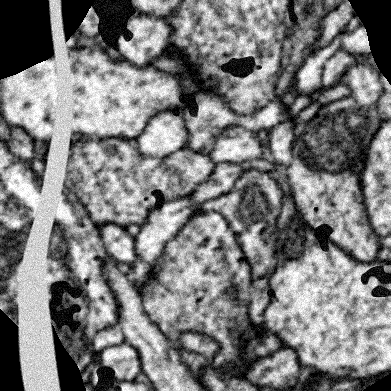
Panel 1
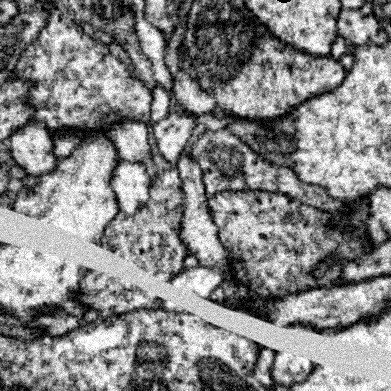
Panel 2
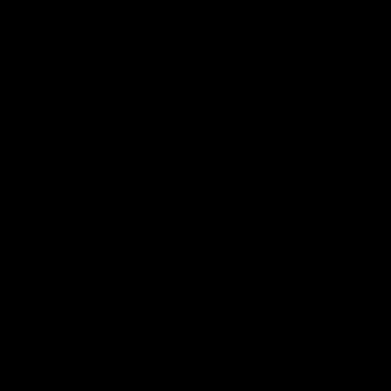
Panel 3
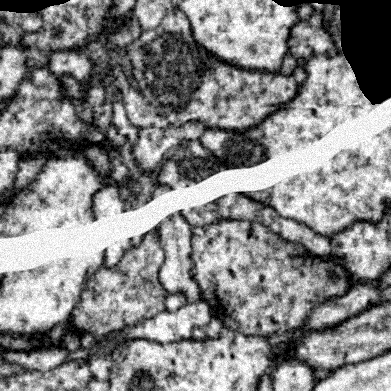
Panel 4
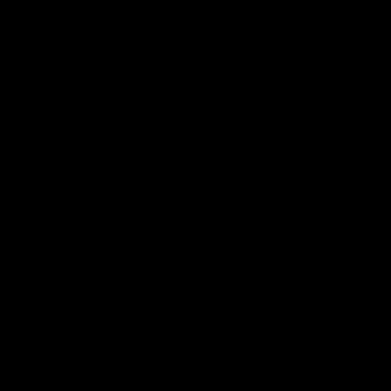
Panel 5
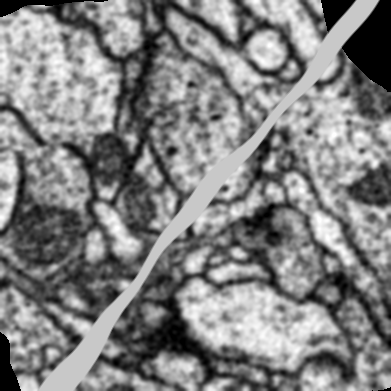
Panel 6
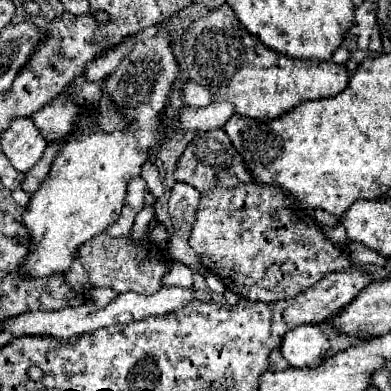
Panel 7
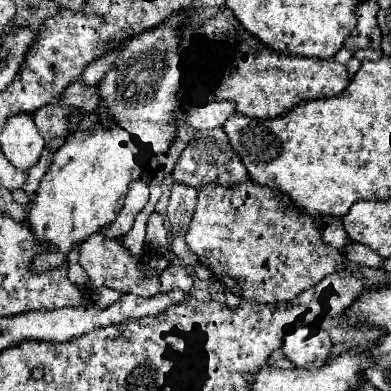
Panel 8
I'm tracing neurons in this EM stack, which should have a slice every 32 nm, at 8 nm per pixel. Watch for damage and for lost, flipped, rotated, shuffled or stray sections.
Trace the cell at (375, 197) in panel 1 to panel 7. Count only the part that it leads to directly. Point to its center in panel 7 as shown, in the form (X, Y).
(301, 11)

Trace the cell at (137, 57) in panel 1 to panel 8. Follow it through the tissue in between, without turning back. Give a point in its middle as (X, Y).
(19, 139)

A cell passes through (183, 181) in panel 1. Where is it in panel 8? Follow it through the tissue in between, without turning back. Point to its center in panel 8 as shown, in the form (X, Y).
(108, 264)

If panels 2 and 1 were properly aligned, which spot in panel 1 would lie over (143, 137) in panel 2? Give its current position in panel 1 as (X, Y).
(219, 123)

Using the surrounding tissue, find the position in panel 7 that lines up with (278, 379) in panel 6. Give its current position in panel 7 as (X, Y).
(20, 199)

